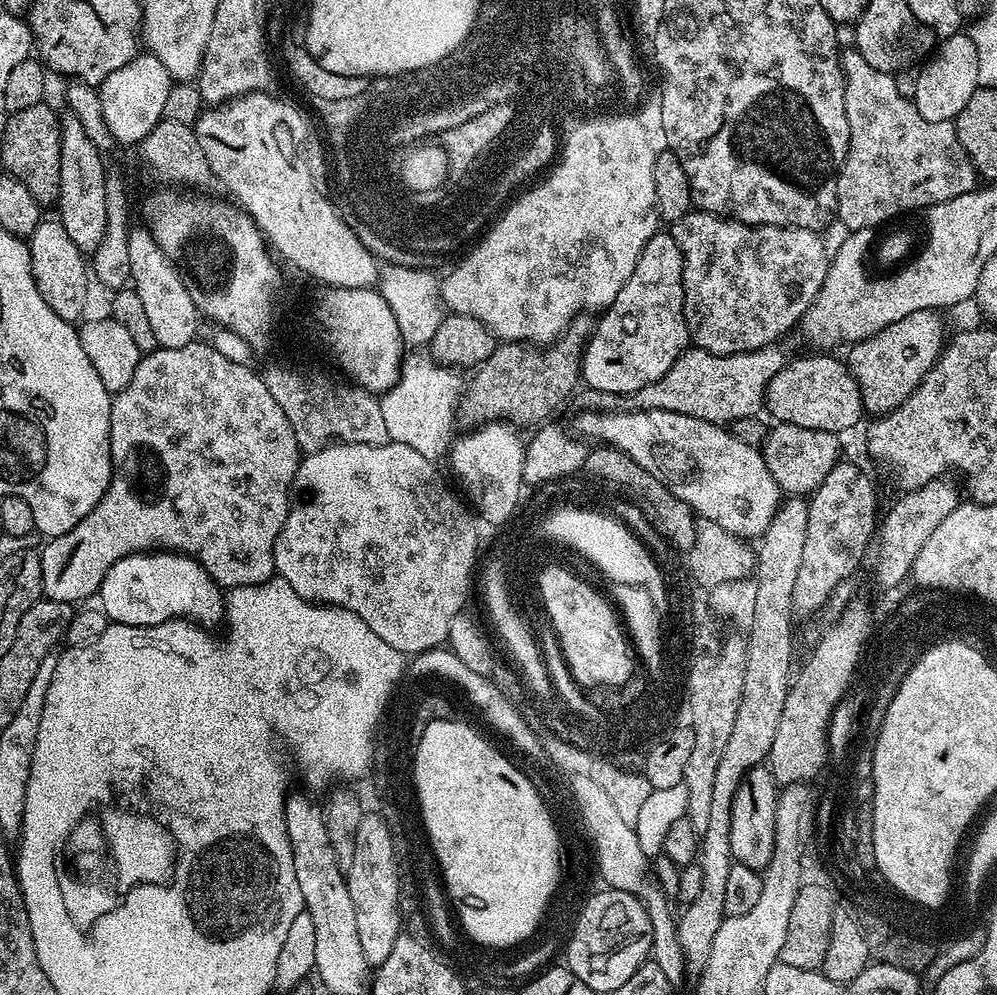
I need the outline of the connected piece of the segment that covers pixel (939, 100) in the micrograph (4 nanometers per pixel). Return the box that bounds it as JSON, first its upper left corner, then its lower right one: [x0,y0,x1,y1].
[915,32,979,122]

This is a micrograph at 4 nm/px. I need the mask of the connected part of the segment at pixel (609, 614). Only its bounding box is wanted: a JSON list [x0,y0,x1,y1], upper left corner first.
[542,566,634,688]

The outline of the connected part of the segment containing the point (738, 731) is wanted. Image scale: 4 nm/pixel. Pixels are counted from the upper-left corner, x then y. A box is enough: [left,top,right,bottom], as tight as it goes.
[676,495,808,978]

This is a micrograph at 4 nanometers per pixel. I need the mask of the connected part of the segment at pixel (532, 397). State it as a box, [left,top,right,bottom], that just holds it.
[456,312,597,430]

